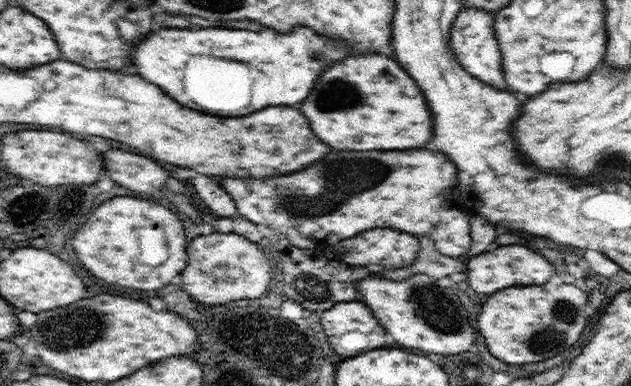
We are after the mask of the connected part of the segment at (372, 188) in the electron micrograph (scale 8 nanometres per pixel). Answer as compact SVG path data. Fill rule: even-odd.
M419 148L419 150L395 150L395 152L337 152L337 150L333 150L327 156L323 156L323 160L319 160L317 164L311 164L305 170L299 170L299 172L273 176L273 178L261 178L261 180L257 180L257 178L221 178L221 186L237 202L236 209L239 215L255 224L264 224L269 228L272 227L285 233L295 246L302 249L311 250L311 248L315 249L317 246L325 244L334 245L340 240L351 238L351 236L355 236L363 230L371 230L371 228L395 228L395 230L403 230L403 232L409 232L409 234L415 234L415 236L427 234L427 236L433 238L439 252L452 257L461 256L472 246L469 213L467 213L467 210L461 212L457 209L457 196L453 194L453 190L457 188L457 168L455 168L455 164L451 164L451 160L447 156L443 156L443 152L429 152L429 150L423 150L423 148Z

